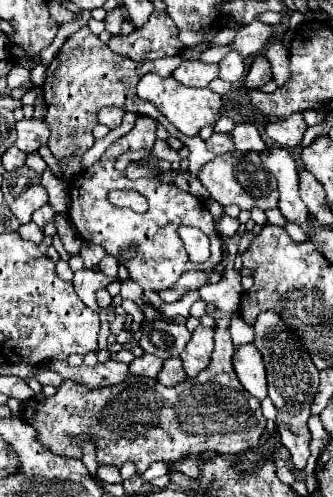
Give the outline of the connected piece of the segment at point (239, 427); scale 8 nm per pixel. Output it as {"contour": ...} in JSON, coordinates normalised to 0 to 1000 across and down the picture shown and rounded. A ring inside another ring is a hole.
{"contour":[[[676,539],[676,551],[652,571],[616,571],[598,584],[616,608],[652,616],[640,636],[652,660],[640,720],[586,761],[562,761],[526,781],[495,781],[471,765],[387,753],[375,769],[297,785],[267,785],[219,765],[195,765],[171,781],[171,793],[135,809],[93,805],[75,817],[75,845],[117,869],[123,893],[141,893],[141,901],[177,918],[243,922],[243,901],[213,893],[213,881],[243,885],[237,873],[267,873],[273,889],[291,893],[297,934],[363,942],[393,926],[411,954],[429,954],[459,930],[483,926],[514,934],[556,913],[730,913],[766,901],[796,865],[784,809],[718,773],[694,732],[706,696],[688,672],[688,640],[694,628],[712,628],[718,620],[724,588],[724,547],[706,539]],[[123,841],[141,845],[141,861],[123,853]]]}

